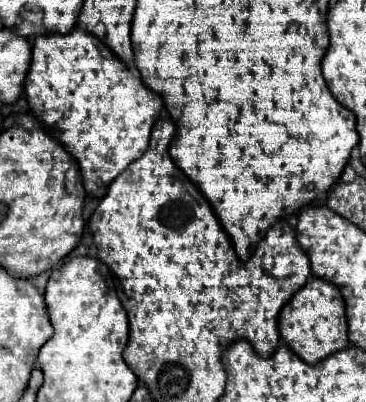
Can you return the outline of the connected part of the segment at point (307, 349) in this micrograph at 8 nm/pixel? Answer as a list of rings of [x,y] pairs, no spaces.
[[[311,276],[307,284],[279,312],[279,334],[281,340],[307,364],[317,364],[325,356],[347,348],[347,318],[339,290],[331,282]]]

